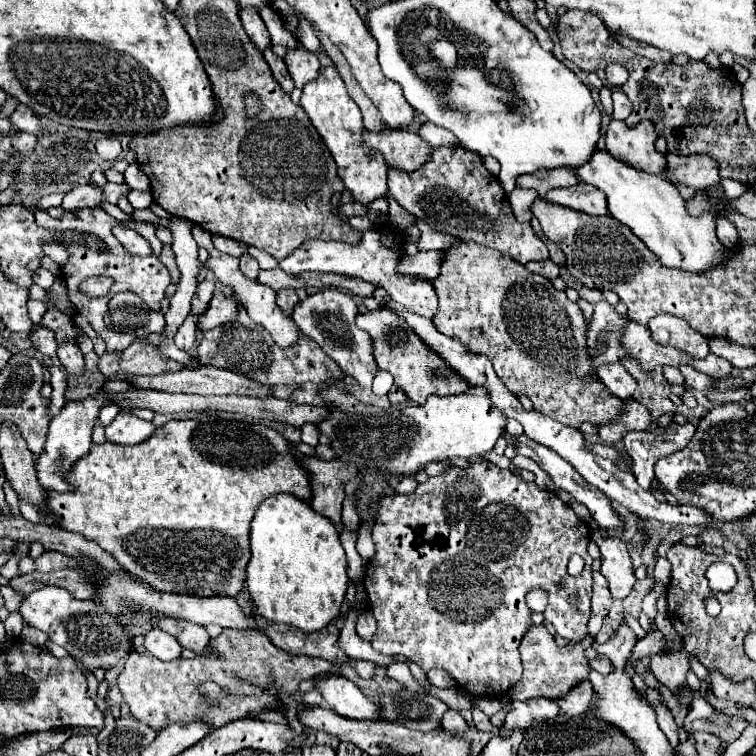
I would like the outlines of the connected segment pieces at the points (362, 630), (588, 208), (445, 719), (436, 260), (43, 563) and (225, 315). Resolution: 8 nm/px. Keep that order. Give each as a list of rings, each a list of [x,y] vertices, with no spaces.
[[[362,612],[356,620],[356,634],[364,640],[372,640],[376,630],[376,618],[372,616],[372,612]]]
[[[578,184],[572,188],[556,188],[546,194],[546,200],[556,202],[560,206],[568,206],[584,214],[590,214],[590,216],[610,214],[604,192],[598,188],[592,188],[590,184]]]
[[[446,710],[444,716],[440,718],[440,724],[446,732],[454,732],[454,734],[462,734],[464,730],[468,730],[468,724],[464,722],[458,710]]]
[[[430,250],[430,252],[418,252],[416,256],[404,256],[400,260],[400,274],[410,274],[418,278],[428,278],[434,280],[440,274],[440,264],[442,264],[442,250]]]
[[[44,550],[44,554],[34,560],[34,564],[36,564],[36,572],[52,572],[52,570],[62,570],[68,564],[68,560],[70,558],[66,554]]]
[[[216,294],[210,304],[208,304],[208,310],[204,310],[204,314],[200,314],[200,318],[196,320],[196,326],[200,332],[206,332],[206,330],[212,330],[224,322],[230,322],[230,320],[236,320],[236,310],[238,310],[238,304],[236,300],[224,296],[224,294]]]

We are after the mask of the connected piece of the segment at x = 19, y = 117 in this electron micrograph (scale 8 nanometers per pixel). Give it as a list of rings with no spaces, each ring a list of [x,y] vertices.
[[[18,104],[18,108],[14,110],[12,114],[12,124],[18,128],[18,130],[26,130],[30,134],[36,134],[36,136],[42,136],[42,126],[40,126],[40,118],[24,104]]]

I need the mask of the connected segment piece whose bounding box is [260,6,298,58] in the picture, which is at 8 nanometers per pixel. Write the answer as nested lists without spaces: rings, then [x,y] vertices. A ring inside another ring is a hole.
[[[262,6],[260,16],[262,16],[262,20],[270,32],[270,48],[276,52],[276,56],[284,58],[284,54],[288,50],[294,50],[298,46],[296,36],[290,30],[286,30],[278,12],[274,12],[270,6]]]

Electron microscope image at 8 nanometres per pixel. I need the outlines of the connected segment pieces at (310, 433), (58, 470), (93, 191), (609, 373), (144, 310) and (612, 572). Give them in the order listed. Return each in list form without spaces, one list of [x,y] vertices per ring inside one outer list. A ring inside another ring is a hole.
[[[304,424],[302,428],[302,442],[316,448],[318,446],[318,436],[320,436],[320,430],[316,424]]]
[[[90,394],[82,400],[66,402],[62,406],[62,410],[52,418],[44,450],[34,460],[34,468],[36,468],[36,476],[40,480],[40,486],[44,486],[46,490],[54,490],[54,492],[74,490],[74,486],[70,482],[66,482],[66,474],[72,470],[72,466],[76,464],[78,458],[88,454],[90,444],[92,444],[90,434],[92,434],[92,428],[96,424],[96,416],[102,406],[106,406],[104,398],[96,398],[96,394]]]
[[[90,184],[78,186],[74,190],[70,190],[64,200],[62,200],[62,208],[64,210],[78,210],[78,208],[88,208],[88,206],[98,206],[104,200],[104,194],[100,188],[94,188]]]
[[[618,362],[616,364],[602,364],[598,368],[598,378],[608,388],[608,392],[612,392],[612,396],[622,398],[622,400],[630,398],[638,386],[636,380]]]
[[[120,292],[112,296],[104,320],[110,330],[130,334],[134,338],[160,334],[164,330],[162,312],[152,312],[144,304],[138,306],[138,296],[132,292]]]
[[[592,532],[592,542],[598,544],[602,552],[602,574],[608,580],[608,588],[614,590],[614,598],[626,598],[636,582],[632,560],[624,540],[604,538],[600,532]]]

